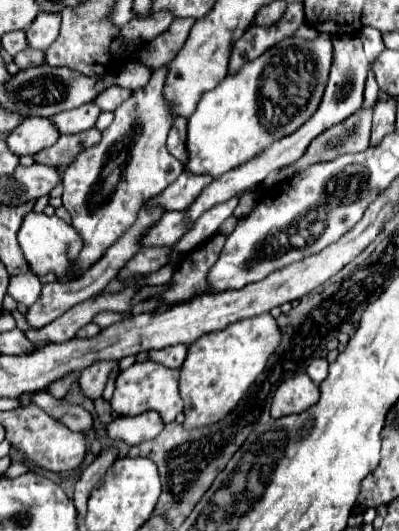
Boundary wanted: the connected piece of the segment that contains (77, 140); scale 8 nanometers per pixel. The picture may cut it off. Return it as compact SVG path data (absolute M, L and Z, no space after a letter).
M98 128L80 132L80 134L64 134L58 142L46 150L40 150L34 160L46 166L70 166L72 160L86 148L96 146L102 140L102 132Z

